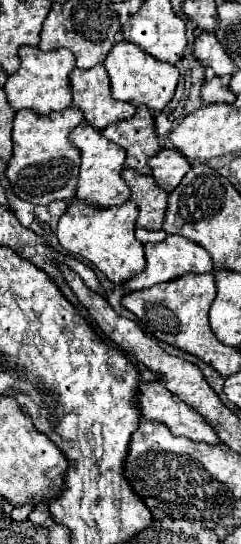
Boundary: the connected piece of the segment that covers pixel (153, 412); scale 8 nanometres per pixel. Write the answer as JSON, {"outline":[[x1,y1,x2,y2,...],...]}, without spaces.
{"outline":[[160,382,142,384,138,402,144,418,164,422,174,436,186,436,198,442,212,442,214,446,222,444,218,434,214,434,214,430,206,426,206,420,198,412,190,410,186,402,174,398,174,394,170,394,170,390,166,390]]}

